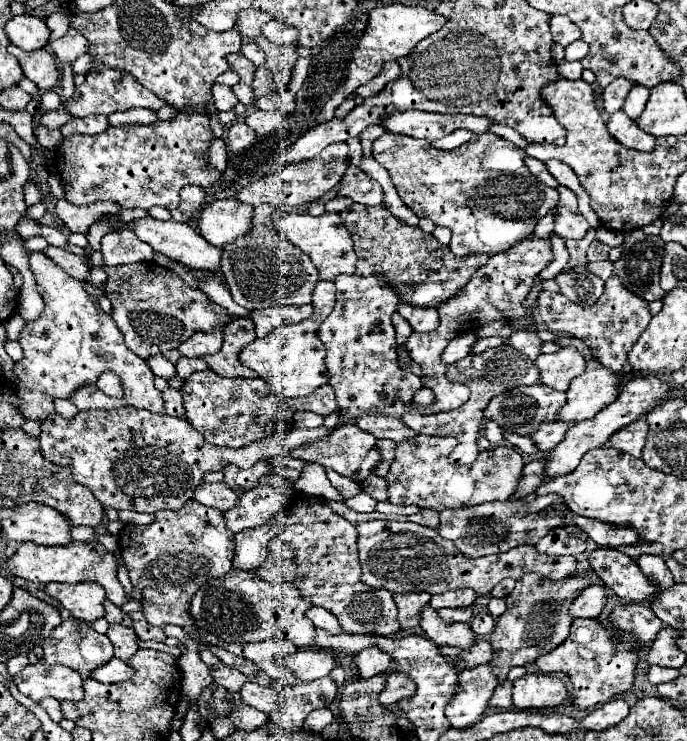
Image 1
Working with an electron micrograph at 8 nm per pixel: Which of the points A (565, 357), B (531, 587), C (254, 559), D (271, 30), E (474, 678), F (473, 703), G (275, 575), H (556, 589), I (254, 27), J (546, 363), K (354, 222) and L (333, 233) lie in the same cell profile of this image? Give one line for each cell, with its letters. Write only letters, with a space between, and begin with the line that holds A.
A J
B H
C
D
E F
G
I
K
L

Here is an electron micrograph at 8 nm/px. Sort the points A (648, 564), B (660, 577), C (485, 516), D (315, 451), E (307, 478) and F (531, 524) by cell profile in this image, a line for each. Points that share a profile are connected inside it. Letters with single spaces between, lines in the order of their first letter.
A B
C F
D
E

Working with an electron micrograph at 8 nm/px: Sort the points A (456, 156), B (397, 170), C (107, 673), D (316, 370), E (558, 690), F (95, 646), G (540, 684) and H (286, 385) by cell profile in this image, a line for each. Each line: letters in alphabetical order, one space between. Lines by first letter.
A B
C
D H
E G
F

